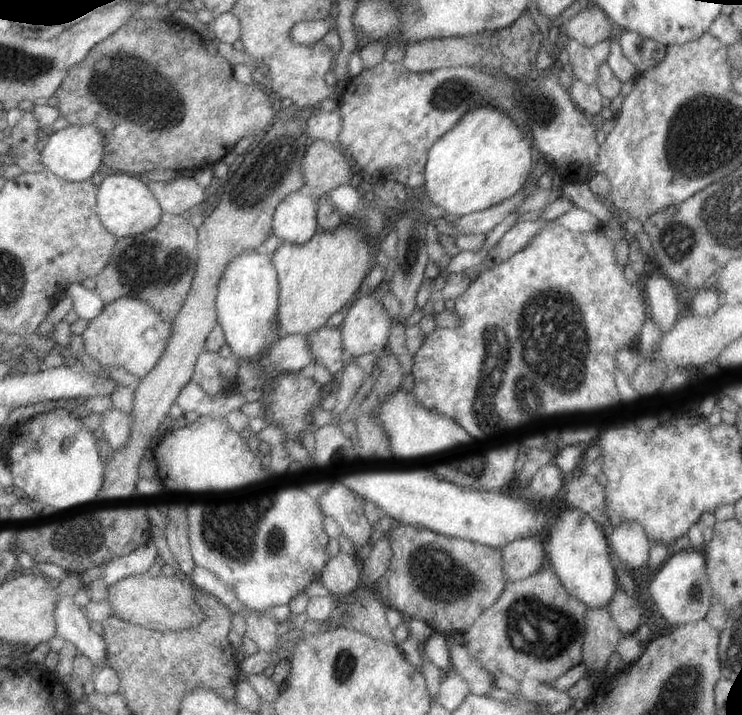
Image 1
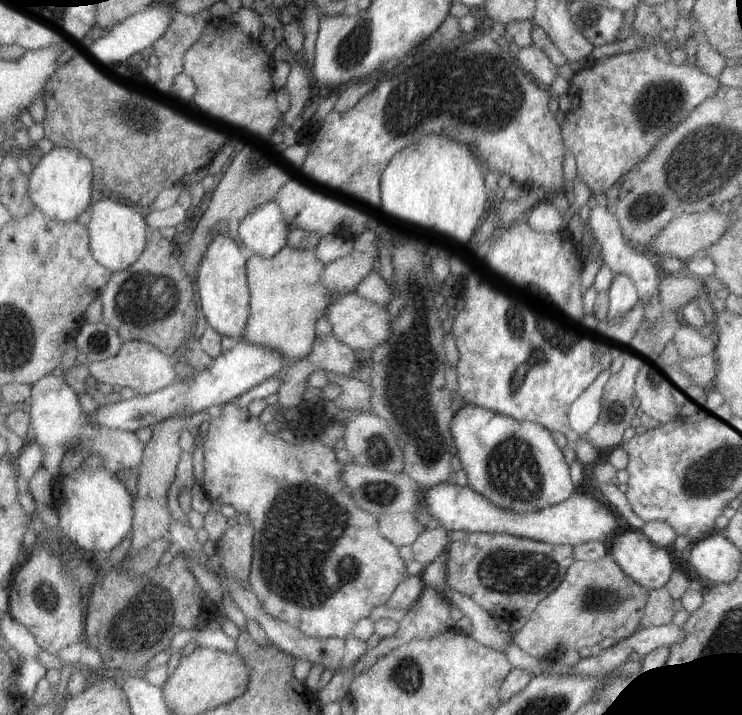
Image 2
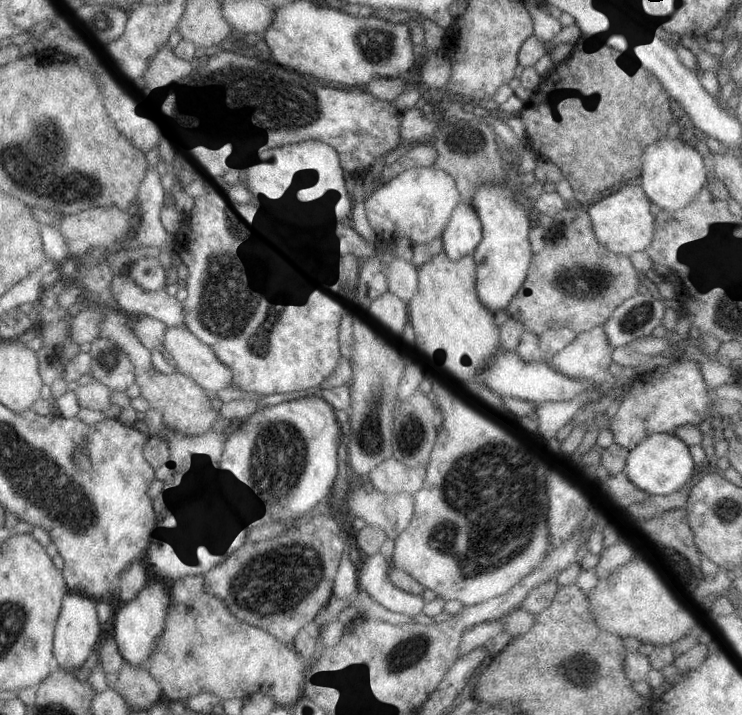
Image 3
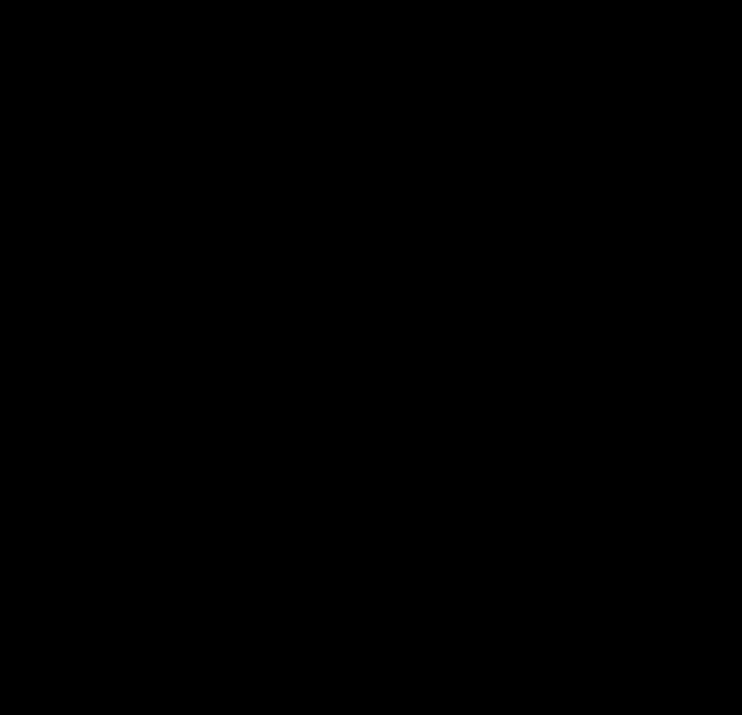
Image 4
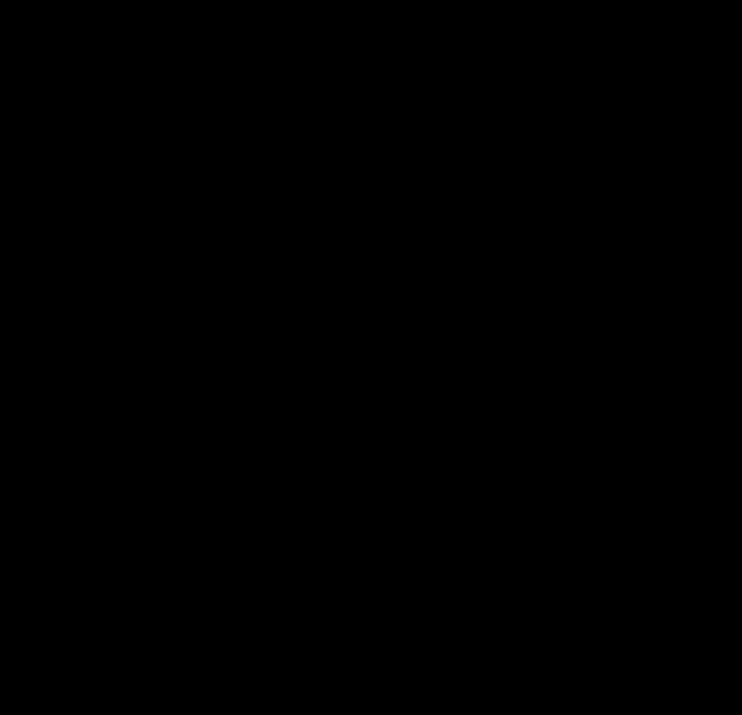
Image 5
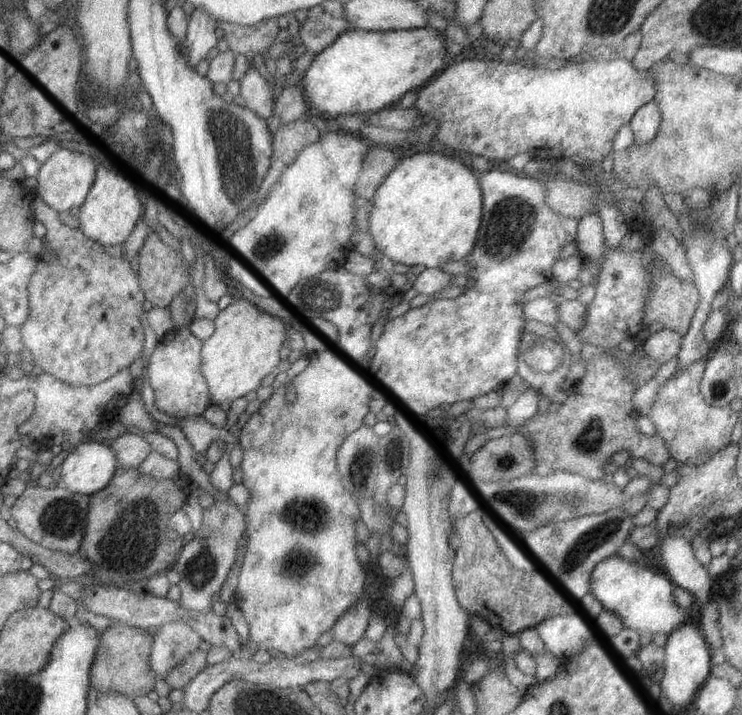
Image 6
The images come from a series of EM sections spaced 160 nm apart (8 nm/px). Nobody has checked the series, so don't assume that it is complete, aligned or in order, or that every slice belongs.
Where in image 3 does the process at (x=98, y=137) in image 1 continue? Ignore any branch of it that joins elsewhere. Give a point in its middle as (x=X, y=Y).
(x=671, y=173)

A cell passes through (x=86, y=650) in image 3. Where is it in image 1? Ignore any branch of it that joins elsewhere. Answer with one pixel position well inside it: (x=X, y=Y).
(x=680, y=590)

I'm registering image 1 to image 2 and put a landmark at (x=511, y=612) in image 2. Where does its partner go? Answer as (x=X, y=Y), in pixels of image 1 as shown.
(x=441, y=627)

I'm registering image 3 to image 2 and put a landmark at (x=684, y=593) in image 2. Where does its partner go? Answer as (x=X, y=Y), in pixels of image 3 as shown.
(x=104, y=658)

